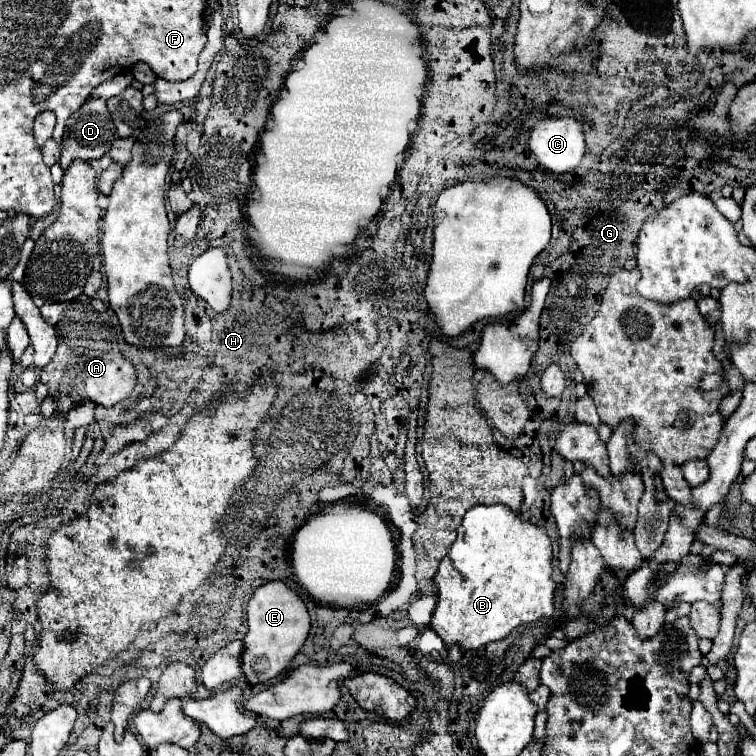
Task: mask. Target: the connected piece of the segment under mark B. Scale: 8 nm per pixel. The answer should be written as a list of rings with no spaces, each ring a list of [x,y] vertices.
[[[474,506],[464,516],[458,538],[452,544],[448,556],[440,562],[434,576],[438,588],[438,602],[432,614],[430,628],[442,638],[446,648],[458,646],[460,650],[478,650],[488,642],[498,642],[512,632],[548,620],[554,614],[554,590],[552,576],[552,546],[544,528],[524,522],[520,514],[502,506]]]

